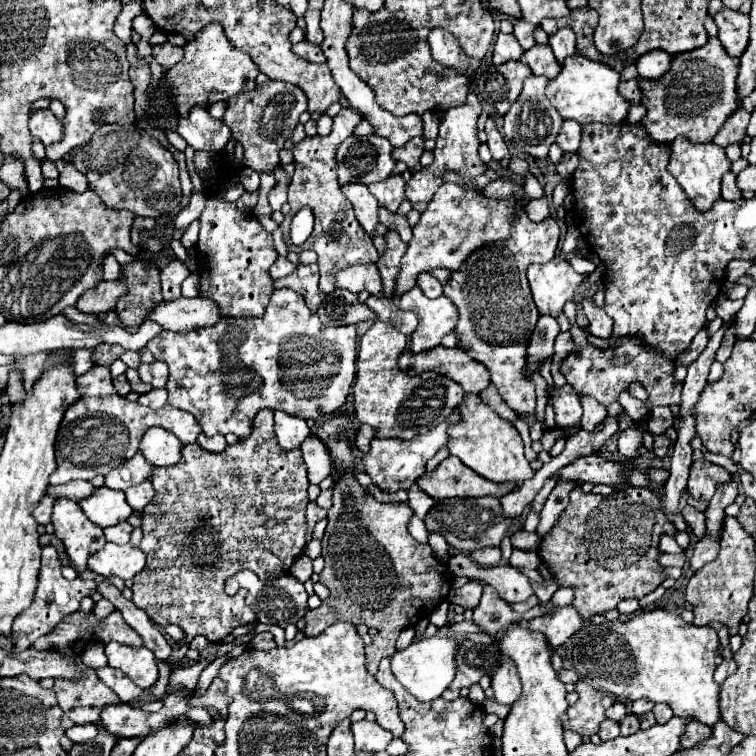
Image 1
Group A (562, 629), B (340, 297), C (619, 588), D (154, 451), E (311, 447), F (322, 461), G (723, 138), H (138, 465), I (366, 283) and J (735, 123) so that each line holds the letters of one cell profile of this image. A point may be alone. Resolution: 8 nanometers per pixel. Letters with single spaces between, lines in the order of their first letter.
A
B
C
D
E F
G J
H
I

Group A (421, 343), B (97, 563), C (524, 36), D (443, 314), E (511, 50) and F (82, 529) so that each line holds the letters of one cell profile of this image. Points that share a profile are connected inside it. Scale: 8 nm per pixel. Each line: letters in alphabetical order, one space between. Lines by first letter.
A D
B
C
E
F

